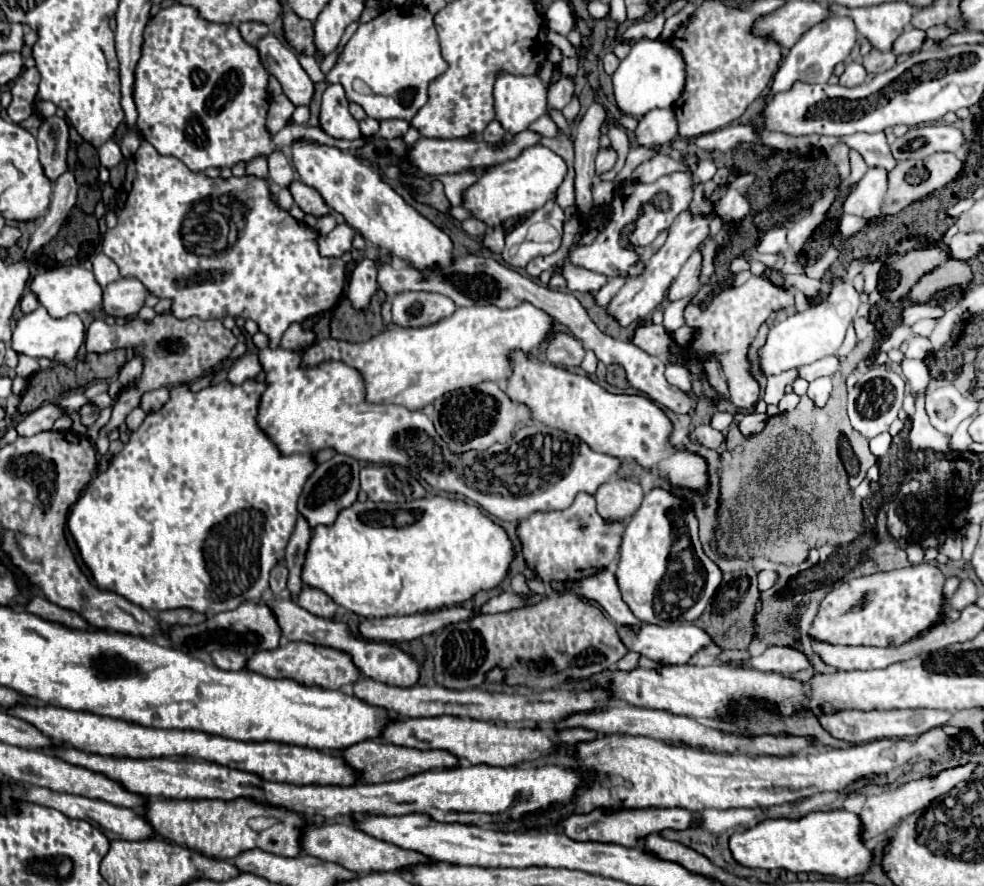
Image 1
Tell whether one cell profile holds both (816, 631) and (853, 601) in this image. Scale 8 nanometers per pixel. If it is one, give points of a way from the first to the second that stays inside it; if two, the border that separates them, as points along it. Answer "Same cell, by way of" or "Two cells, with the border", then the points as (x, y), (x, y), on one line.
Same cell, by way of (822, 631), (836, 613)

